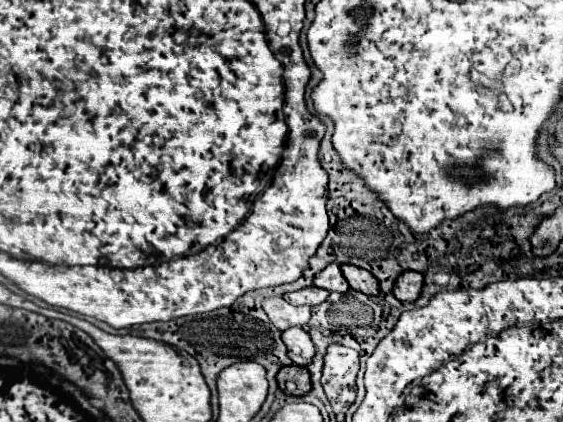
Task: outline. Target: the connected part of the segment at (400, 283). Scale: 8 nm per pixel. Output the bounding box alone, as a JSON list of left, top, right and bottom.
[392,271,424,301]

